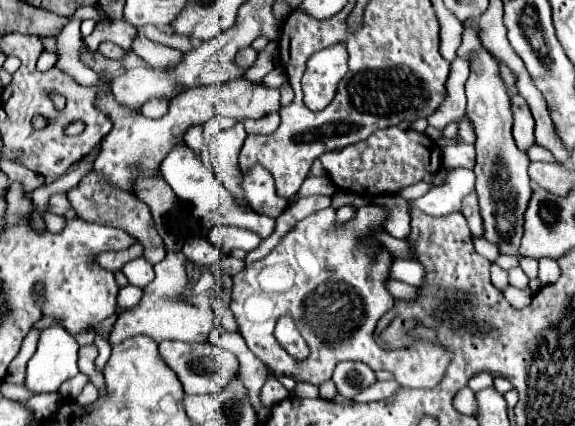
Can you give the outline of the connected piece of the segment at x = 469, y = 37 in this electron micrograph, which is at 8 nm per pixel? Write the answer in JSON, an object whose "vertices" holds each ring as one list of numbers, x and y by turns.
{"vertices":[[465,21,463,27,465,27,463,41,457,49,457,57,469,61,469,53,473,53,473,49,481,49,481,41,477,37,477,23,475,21]]}

